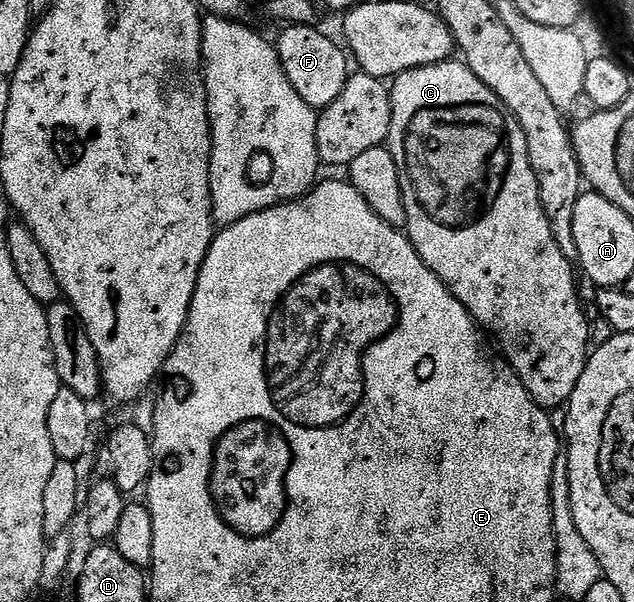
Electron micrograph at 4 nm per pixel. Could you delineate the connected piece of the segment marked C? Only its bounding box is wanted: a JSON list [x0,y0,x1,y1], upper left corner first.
[386,58,590,410]

